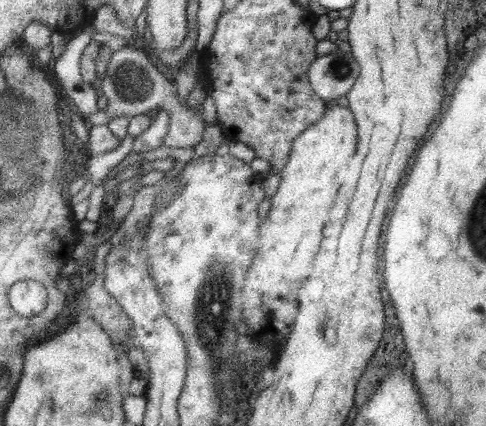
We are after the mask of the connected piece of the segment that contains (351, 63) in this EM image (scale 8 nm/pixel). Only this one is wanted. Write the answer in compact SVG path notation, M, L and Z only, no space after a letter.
M340 49L317 56L309 68L312 91L327 104L346 96L359 78L361 66L351 52Z

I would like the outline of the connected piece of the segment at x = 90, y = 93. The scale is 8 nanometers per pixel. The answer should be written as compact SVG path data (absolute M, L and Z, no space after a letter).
M95 27L81 29L81 33L72 36L64 48L60 57L54 58L50 65L54 76L58 76L58 82L64 89L65 96L70 98L74 110L88 118L96 114L98 109L98 95L88 85L81 74L81 56L84 48L90 44L97 35Z

